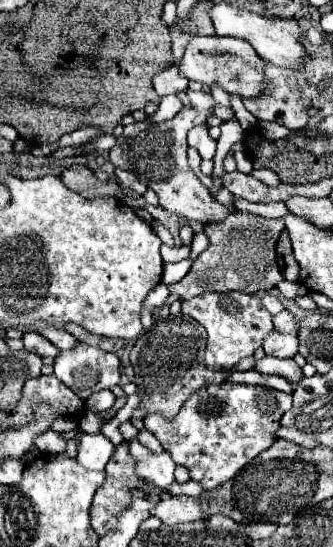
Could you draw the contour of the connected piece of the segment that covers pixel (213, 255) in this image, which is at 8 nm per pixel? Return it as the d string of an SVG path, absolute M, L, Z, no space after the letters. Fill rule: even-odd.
M234 212L226 216L222 222L206 224L204 232L210 238L210 246L194 260L190 272L176 284L168 286L170 294L178 294L180 300L194 298L202 292L246 292L258 294L262 290L274 288L284 280L278 268L276 242L280 232L284 230L284 220L266 220L260 216L252 216L248 212Z

